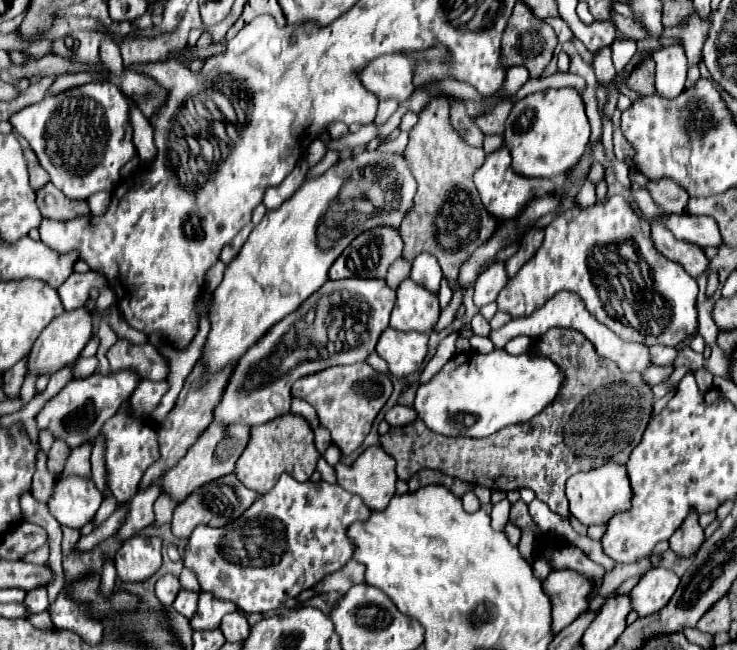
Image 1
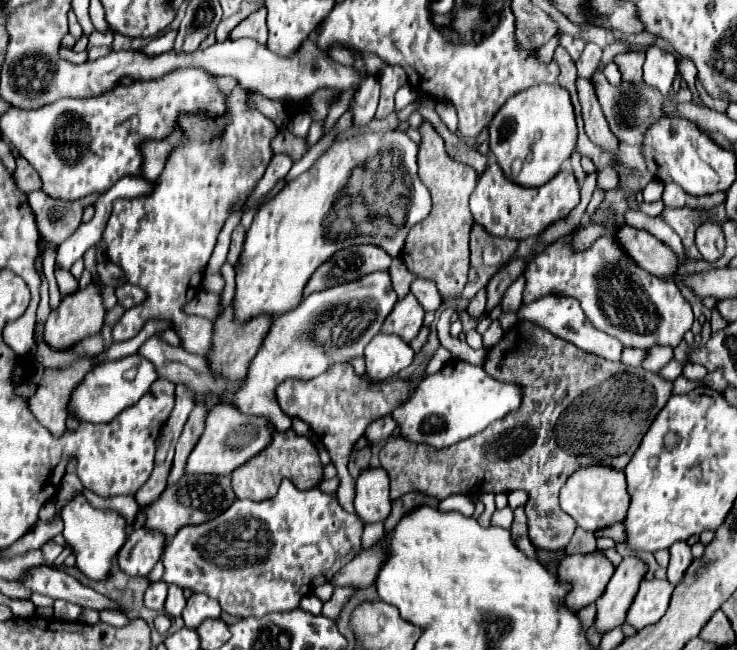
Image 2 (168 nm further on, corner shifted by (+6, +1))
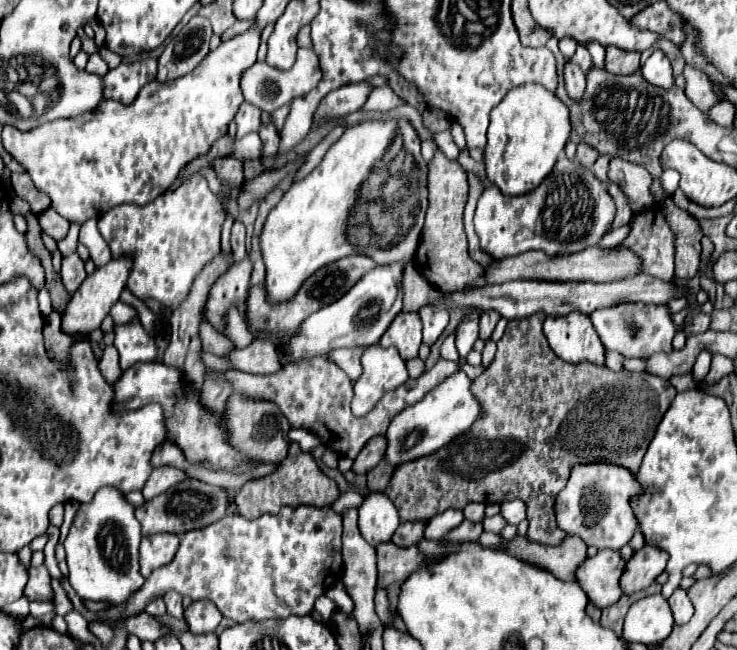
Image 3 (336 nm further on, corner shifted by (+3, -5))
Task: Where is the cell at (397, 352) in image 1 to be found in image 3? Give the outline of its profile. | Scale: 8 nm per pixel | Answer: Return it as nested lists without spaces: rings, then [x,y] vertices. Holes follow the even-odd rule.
[[[379,344],[365,348],[361,356],[363,374],[355,382],[355,396],[351,402],[353,416],[361,418],[383,398],[407,380],[407,368],[397,348],[381,348]]]

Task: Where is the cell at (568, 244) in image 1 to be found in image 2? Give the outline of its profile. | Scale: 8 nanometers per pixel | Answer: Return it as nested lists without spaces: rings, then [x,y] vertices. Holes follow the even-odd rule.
[[[612,210],[606,212],[604,228],[606,232],[586,250],[576,250],[572,234],[566,234],[538,252],[526,266],[522,304],[530,304],[550,292],[574,296],[588,320],[598,330],[616,336],[626,348],[652,348],[656,344],[676,348],[694,322],[690,302],[676,284],[652,276],[618,246],[618,238],[614,236],[618,222]]]

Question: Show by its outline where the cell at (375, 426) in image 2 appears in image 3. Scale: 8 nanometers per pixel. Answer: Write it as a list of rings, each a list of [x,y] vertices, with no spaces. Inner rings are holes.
[[[377,436],[355,458],[355,462],[351,466],[351,472],[355,472],[355,474],[367,474],[369,470],[373,470],[383,460],[383,454],[385,454],[385,436]]]

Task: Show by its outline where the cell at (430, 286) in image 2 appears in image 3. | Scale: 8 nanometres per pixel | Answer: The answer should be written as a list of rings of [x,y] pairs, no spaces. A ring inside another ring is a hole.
[[[423,306],[419,310],[419,318],[423,322],[423,342],[427,346],[433,346],[435,340],[441,336],[449,322],[449,314],[441,314],[439,310],[429,310],[429,306]]]

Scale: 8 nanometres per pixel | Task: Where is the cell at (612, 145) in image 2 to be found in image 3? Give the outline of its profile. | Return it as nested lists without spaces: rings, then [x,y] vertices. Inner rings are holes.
[[[567,60],[565,66],[563,66],[563,78],[565,78],[565,90],[567,90],[567,94],[573,100],[581,98],[581,94],[585,92],[585,74],[581,72],[581,68],[575,62]]]

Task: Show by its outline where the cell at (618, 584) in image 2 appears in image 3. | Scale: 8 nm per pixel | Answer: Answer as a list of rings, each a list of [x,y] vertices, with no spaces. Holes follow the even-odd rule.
[[[645,544],[641,550],[633,554],[633,558],[625,566],[625,572],[621,578],[623,592],[631,594],[653,584],[655,578],[665,570],[667,560],[669,560],[669,554],[665,550]]]

